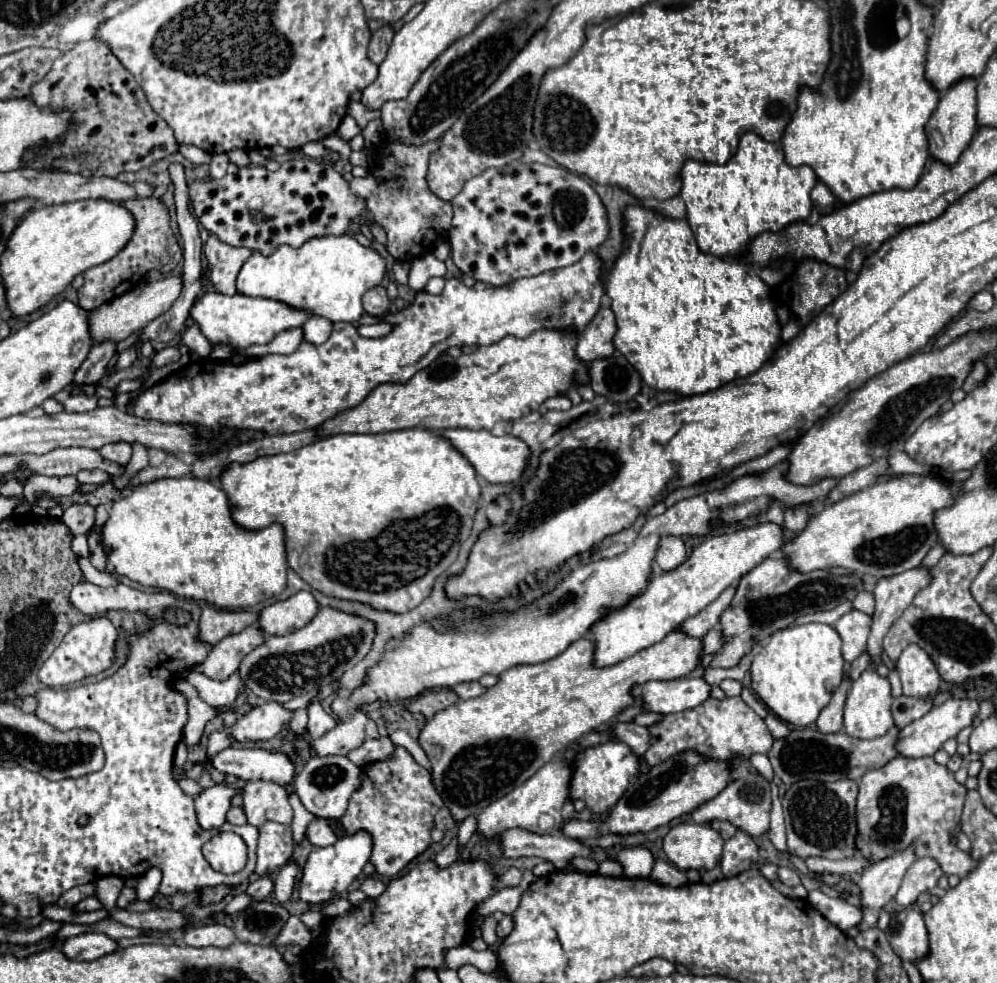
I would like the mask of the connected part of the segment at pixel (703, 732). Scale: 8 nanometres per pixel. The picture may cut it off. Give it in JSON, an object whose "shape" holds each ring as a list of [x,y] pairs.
{"shape":[[[740,696],[726,700],[708,698],[702,706],[696,706],[694,710],[668,714],[662,722],[650,726],[650,734],[652,742],[648,752],[644,754],[644,760],[650,766],[656,766],[682,750],[696,750],[704,756],[730,762],[736,754],[740,754],[742,758],[750,758],[750,754],[754,752],[768,754],[774,744],[774,736],[770,734],[766,722]]]}

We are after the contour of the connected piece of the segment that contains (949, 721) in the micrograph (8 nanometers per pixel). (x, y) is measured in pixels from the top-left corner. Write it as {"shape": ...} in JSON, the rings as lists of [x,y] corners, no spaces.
{"shape":[[[952,698],[940,706],[934,706],[926,716],[922,716],[920,720],[914,720],[906,728],[902,728],[900,738],[898,738],[898,752],[906,758],[934,756],[948,738],[956,738],[962,728],[972,726],[972,722],[978,714],[978,706],[980,706],[980,702],[974,698]]]}

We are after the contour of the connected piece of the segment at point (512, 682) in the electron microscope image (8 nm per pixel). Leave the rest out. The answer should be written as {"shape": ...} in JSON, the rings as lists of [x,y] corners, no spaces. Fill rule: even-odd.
{"shape":[[[676,628],[658,644],[644,648],[614,666],[598,668],[594,664],[594,642],[590,638],[580,638],[556,658],[532,666],[514,666],[502,672],[498,684],[488,688],[486,694],[460,700],[458,704],[438,712],[424,724],[418,742],[432,762],[432,780],[454,820],[460,822],[470,814],[480,814],[486,806],[490,806],[490,802],[506,796],[512,788],[534,776],[546,762],[550,762],[572,742],[614,720],[624,708],[636,704],[636,696],[632,694],[634,686],[650,680],[674,680],[690,676],[690,672],[700,666],[702,640],[704,638],[692,638],[684,630]]]}

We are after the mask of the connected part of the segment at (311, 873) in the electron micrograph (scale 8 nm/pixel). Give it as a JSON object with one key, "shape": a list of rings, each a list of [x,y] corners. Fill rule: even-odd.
{"shape":[[[360,830],[352,836],[338,838],[336,844],[326,848],[314,848],[308,856],[308,862],[302,870],[302,882],[300,882],[300,898],[308,904],[326,904],[334,894],[344,892],[364,870],[366,862],[370,860],[374,840],[370,832]]]}

